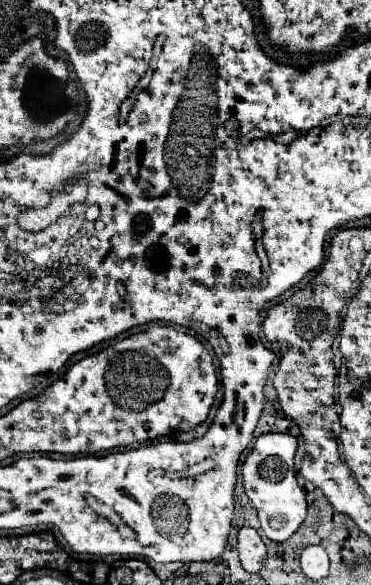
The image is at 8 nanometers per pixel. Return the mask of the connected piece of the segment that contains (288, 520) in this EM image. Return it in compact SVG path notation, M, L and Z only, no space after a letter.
M261 434L243 462L241 474L243 474L245 494L249 496L259 514L259 522L265 536L275 542L285 542L287 538L291 538L307 516L305 492L299 488L295 480L295 468L293 468L295 450L297 450L297 438L291 434Z

